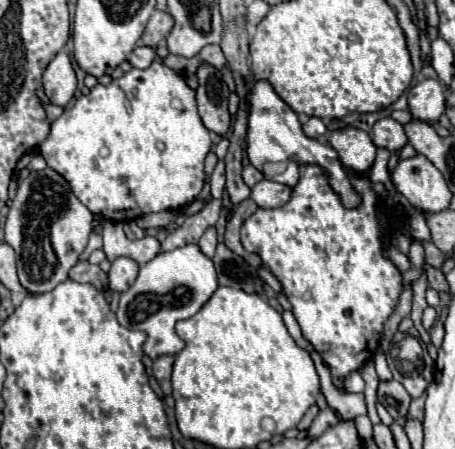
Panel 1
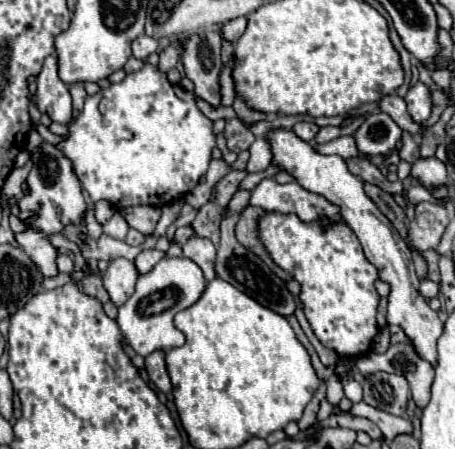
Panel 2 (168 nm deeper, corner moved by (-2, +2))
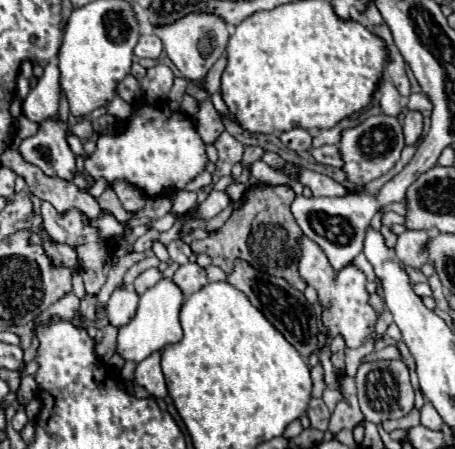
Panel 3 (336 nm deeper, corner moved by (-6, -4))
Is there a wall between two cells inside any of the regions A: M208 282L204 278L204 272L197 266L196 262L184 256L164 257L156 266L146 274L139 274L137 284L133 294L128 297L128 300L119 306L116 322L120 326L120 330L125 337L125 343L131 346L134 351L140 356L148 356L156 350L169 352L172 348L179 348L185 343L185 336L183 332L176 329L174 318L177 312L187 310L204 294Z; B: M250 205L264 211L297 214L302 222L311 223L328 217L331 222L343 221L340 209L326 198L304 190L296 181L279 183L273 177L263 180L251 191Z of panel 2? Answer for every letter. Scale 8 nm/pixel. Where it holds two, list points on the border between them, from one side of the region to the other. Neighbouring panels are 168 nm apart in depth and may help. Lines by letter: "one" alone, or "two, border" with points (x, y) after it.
A: one
B: one

